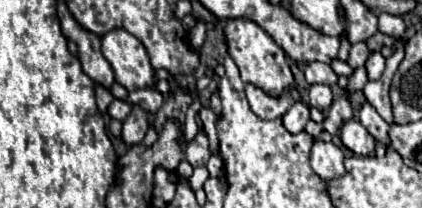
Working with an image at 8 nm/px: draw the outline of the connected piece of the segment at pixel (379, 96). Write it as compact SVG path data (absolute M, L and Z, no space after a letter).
M398 41L392 49L394 49L394 55L386 61L386 69L384 69L382 77L380 77L378 81L366 83L366 87L364 87L364 95L366 95L368 103L370 103L380 115L392 115L388 89L390 89L392 75L394 75L394 71L398 69L398 63L400 63L402 57L404 57L404 41Z

